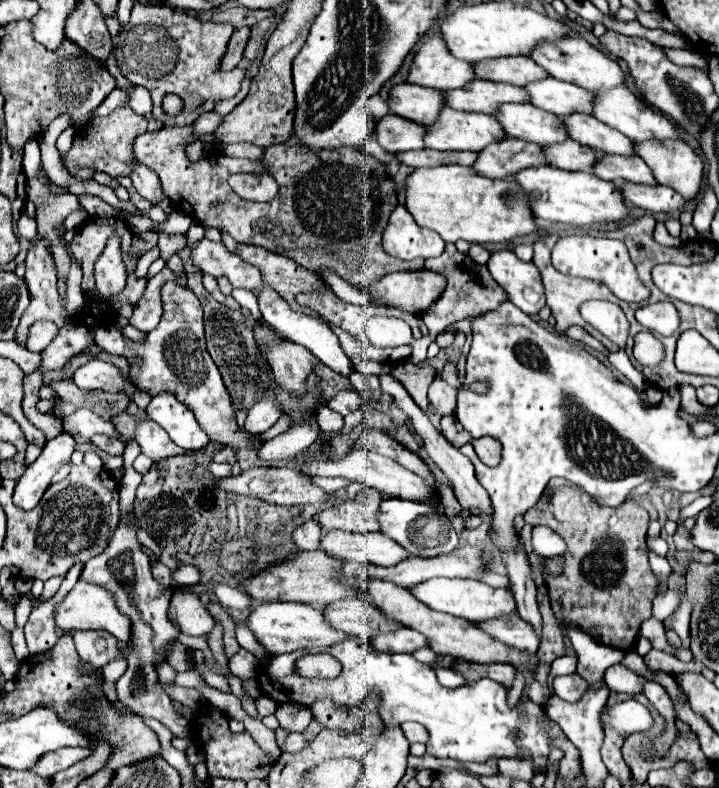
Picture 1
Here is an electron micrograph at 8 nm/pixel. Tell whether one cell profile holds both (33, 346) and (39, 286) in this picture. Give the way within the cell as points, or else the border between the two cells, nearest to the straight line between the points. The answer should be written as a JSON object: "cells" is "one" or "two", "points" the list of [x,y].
{"cells":"two","points":[[25,347],[25,341],[27,335],[29,335],[30,326],[33,323],[37,322],[38,320],[46,319],[55,321],[55,323],[59,327]]}

